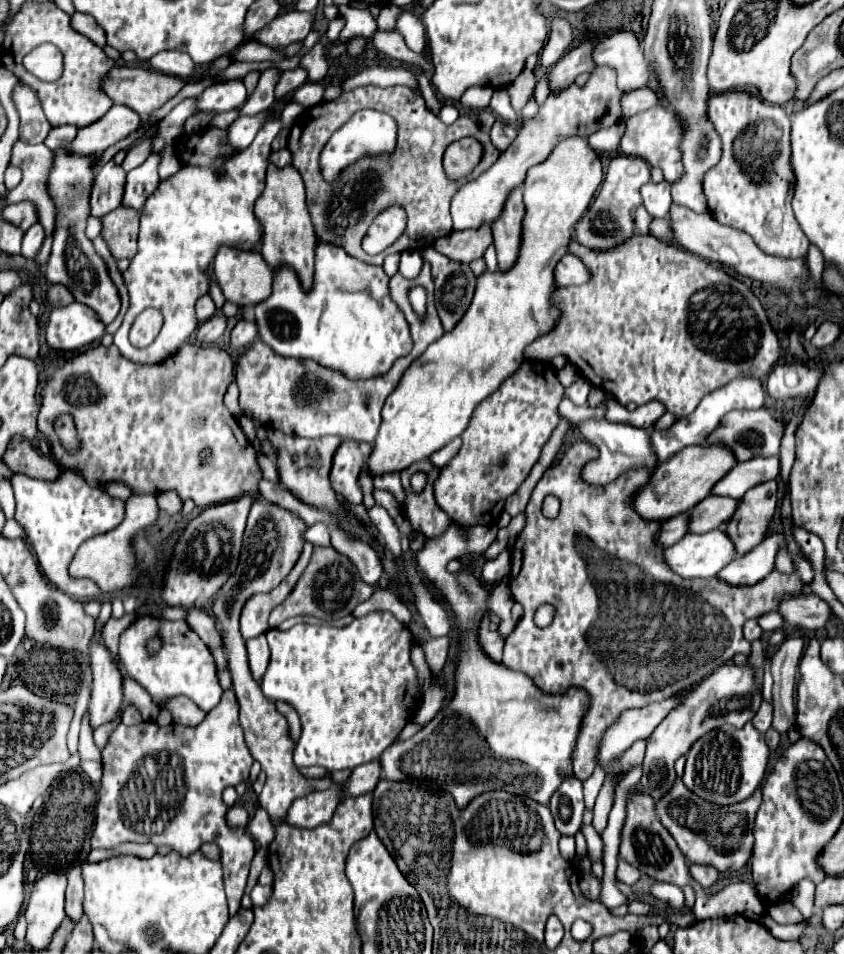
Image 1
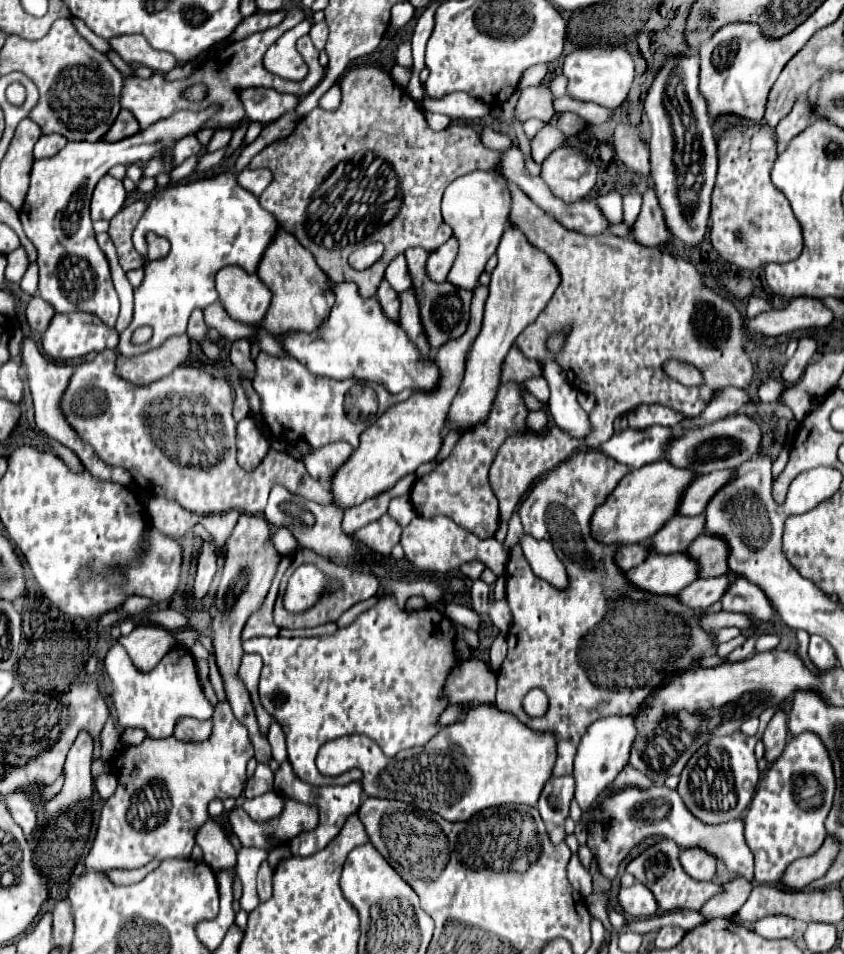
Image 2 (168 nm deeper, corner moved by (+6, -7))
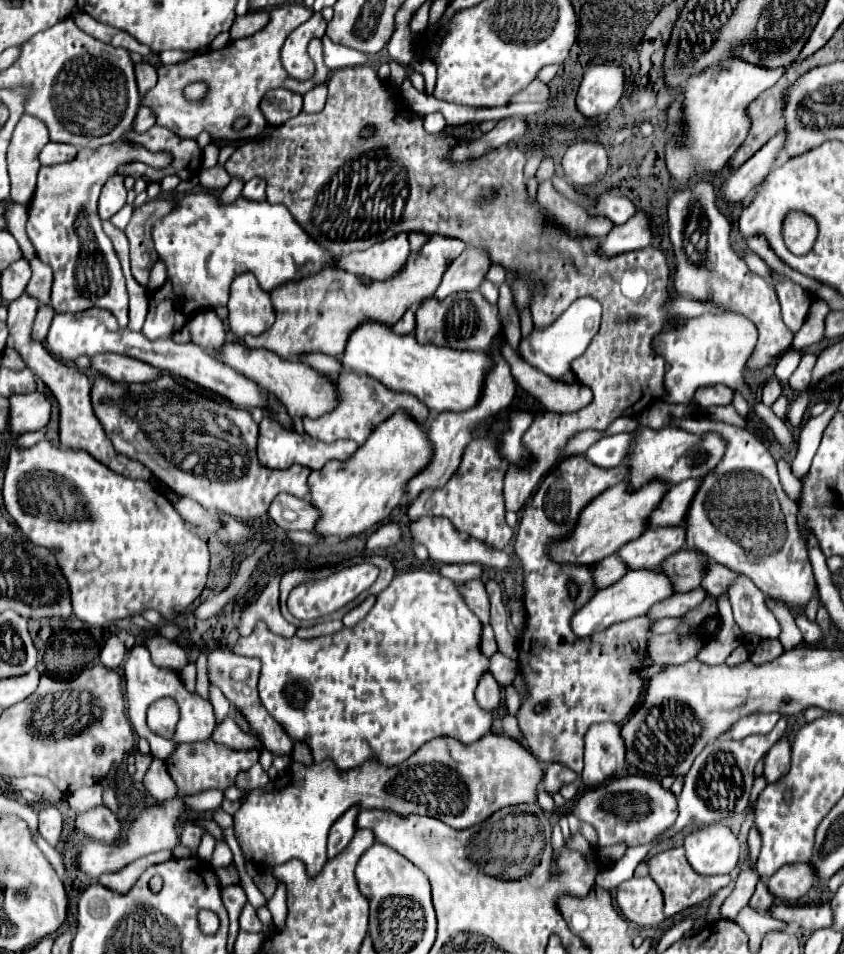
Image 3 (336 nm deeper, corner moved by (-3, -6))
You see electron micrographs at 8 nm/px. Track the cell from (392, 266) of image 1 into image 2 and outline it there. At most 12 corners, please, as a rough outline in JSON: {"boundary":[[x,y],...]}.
{"boundary":[[383,280],[377,298],[383,312],[397,322],[397,292]]}

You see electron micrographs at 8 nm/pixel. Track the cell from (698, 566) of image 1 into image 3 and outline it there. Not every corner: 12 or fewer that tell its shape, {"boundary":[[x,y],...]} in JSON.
{"boundary":[[632,569],[574,615],[588,637],[674,593],[658,569]]}

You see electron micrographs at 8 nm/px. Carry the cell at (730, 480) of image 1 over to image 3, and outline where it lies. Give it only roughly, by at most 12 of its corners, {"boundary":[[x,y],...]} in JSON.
{"boundary":[[702,479],[672,485],[650,525],[674,527],[686,521]]}

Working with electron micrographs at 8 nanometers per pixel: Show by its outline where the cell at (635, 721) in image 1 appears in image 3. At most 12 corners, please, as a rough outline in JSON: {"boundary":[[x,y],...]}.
{"boundary":[[594,723],[582,781],[602,785],[626,767],[618,723]]}

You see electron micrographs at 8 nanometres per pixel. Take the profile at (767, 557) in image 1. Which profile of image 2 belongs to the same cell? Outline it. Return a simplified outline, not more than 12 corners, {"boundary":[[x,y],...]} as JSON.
{"boundary":[[729,576],[699,578],[677,598],[693,610],[707,610],[727,586]]}

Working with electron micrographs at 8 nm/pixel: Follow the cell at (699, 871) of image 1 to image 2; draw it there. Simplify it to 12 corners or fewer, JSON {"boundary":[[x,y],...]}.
{"boundary":[[683,850],[683,870],[695,880],[711,880],[717,858],[705,850]]}

